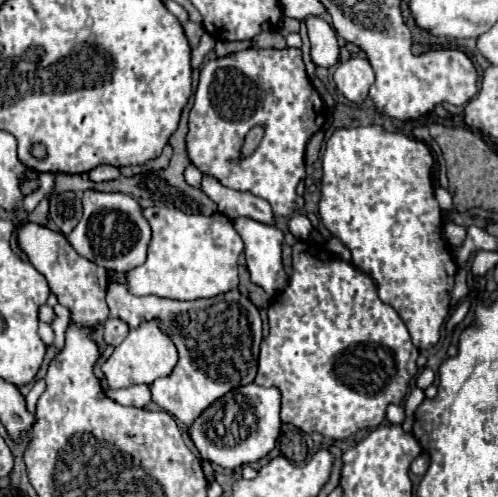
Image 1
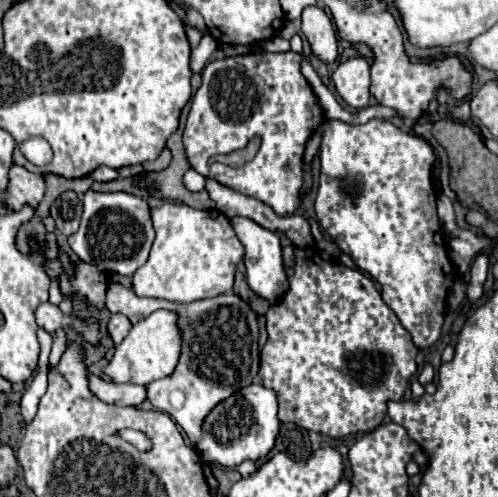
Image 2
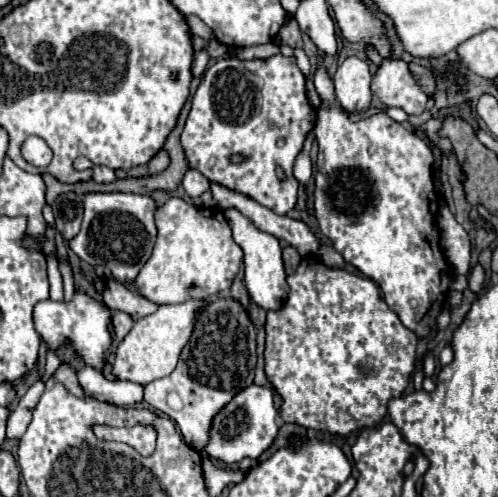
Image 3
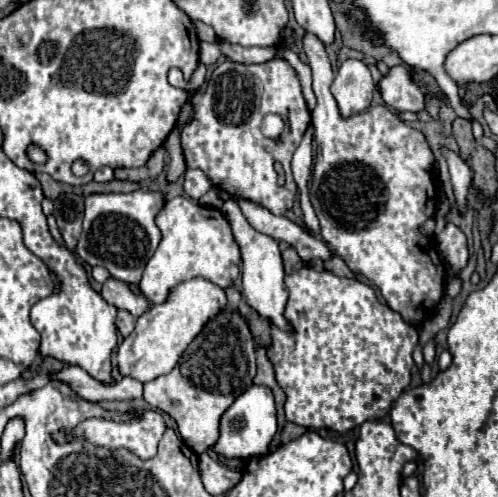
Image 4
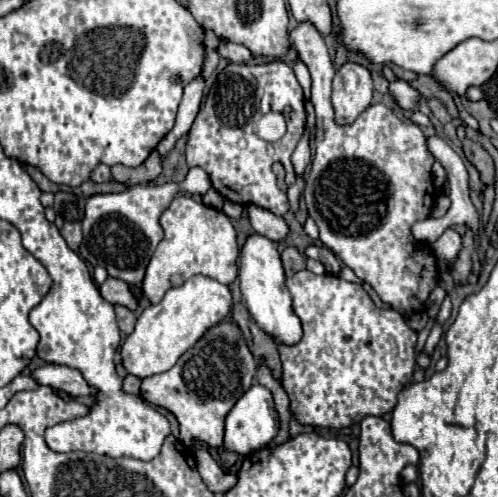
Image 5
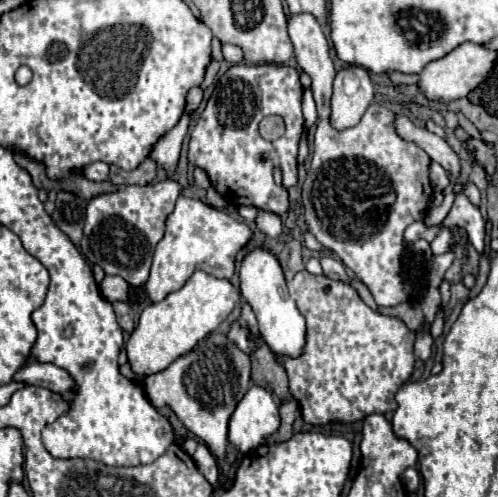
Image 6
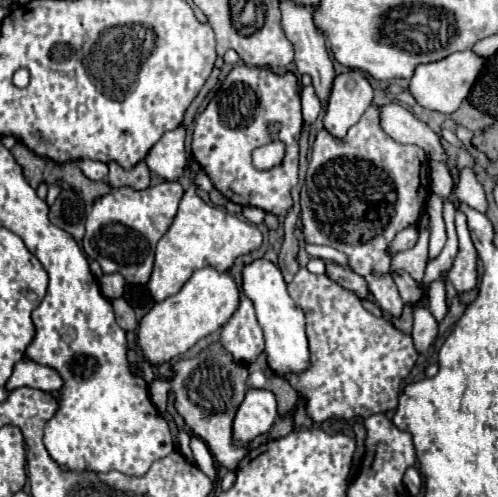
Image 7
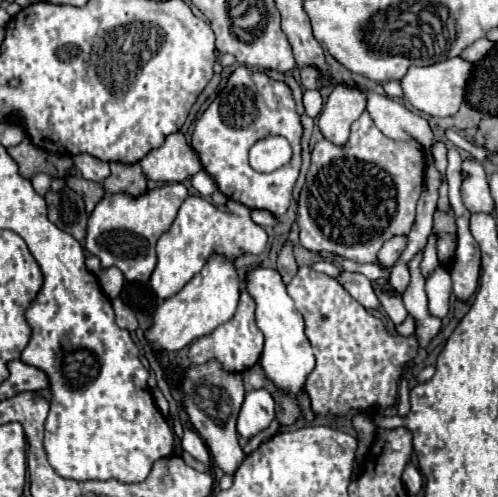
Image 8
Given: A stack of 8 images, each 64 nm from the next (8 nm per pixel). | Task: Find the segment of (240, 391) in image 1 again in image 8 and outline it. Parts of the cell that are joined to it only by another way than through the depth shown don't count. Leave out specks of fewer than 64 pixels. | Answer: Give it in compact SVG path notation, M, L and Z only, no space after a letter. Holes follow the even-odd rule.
M266 388L248 392L238 414L238 424L236 424L238 434L242 438L252 438L258 432L266 430L274 420L274 406L276 406L274 396Z

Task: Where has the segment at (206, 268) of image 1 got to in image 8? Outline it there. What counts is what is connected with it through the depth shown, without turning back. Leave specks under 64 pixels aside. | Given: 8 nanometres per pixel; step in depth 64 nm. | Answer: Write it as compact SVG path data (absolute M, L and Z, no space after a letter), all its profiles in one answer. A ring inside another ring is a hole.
M190 194L184 204L178 210L176 220L172 222L170 230L164 232L156 244L156 254L158 262L156 268L150 276L150 286L154 294L164 300L174 296L184 288L184 284L202 270L202 266L210 260L212 254L220 254L226 260L234 260L244 254L260 254L266 248L266 232L262 226L254 224L252 218L248 216L250 210L222 210L210 202L206 202L200 196Z

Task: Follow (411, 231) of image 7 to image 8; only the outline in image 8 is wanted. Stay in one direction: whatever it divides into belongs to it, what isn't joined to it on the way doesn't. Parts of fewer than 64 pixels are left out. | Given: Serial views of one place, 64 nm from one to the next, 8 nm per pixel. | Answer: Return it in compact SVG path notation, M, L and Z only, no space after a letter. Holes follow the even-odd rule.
M394 236L392 240L388 240L382 250L378 252L378 260L382 262L382 266L392 266L396 262L396 258L400 258L400 254L404 252L408 244L408 236Z

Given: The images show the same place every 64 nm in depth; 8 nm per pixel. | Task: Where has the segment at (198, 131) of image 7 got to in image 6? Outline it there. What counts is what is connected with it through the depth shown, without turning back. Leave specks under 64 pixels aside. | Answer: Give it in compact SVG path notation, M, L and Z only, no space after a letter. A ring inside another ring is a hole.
M234 64L228 68L224 76L220 76L202 116L198 118L192 134L190 134L190 148L188 148L188 162L190 166L202 168L212 186L232 204L238 206L256 206L260 210L268 210L274 214L288 212L288 192L286 188L296 184L296 152L298 140L304 130L304 116L302 116L302 84L298 80L298 70L292 66L278 66L278 64ZM264 114L278 114L286 122L286 134L274 142L266 142L258 134L258 122ZM272 168L282 168L282 186L276 186Z

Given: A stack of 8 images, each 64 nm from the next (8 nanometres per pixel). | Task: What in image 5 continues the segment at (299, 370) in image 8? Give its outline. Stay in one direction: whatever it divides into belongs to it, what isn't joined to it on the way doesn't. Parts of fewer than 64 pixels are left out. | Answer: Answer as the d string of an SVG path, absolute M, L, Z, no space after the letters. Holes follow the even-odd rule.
M260 234L246 236L246 242L240 252L240 290L244 296L244 302L252 314L252 318L258 322L258 326L264 332L270 332L276 342L284 344L296 344L302 336L302 326L298 316L292 312L292 296L286 290L284 284L284 268L280 262L280 254L272 240Z

